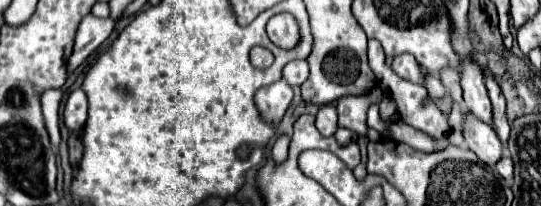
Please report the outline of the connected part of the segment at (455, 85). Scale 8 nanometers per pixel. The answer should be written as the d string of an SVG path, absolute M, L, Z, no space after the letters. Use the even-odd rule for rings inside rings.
M442 69L440 73L442 85L448 89L450 97L456 99L458 103L462 103L462 89L460 89L460 73L456 69Z

